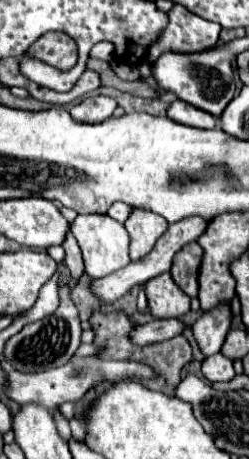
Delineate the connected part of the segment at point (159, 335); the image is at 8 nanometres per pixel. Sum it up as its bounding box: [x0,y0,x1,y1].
[129,320,183,346]

